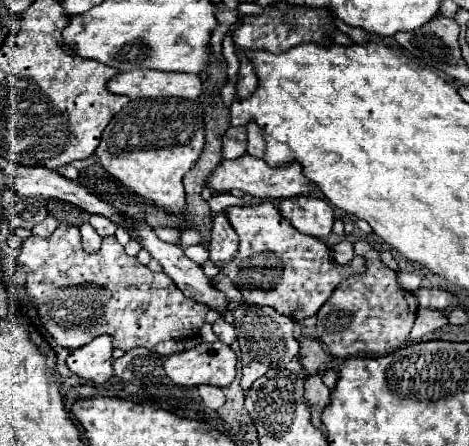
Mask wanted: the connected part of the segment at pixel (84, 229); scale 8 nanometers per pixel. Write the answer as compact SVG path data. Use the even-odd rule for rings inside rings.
M91 224L81 226L81 236L83 236L83 250L87 254L95 254L95 250L101 248L101 236L95 232Z

